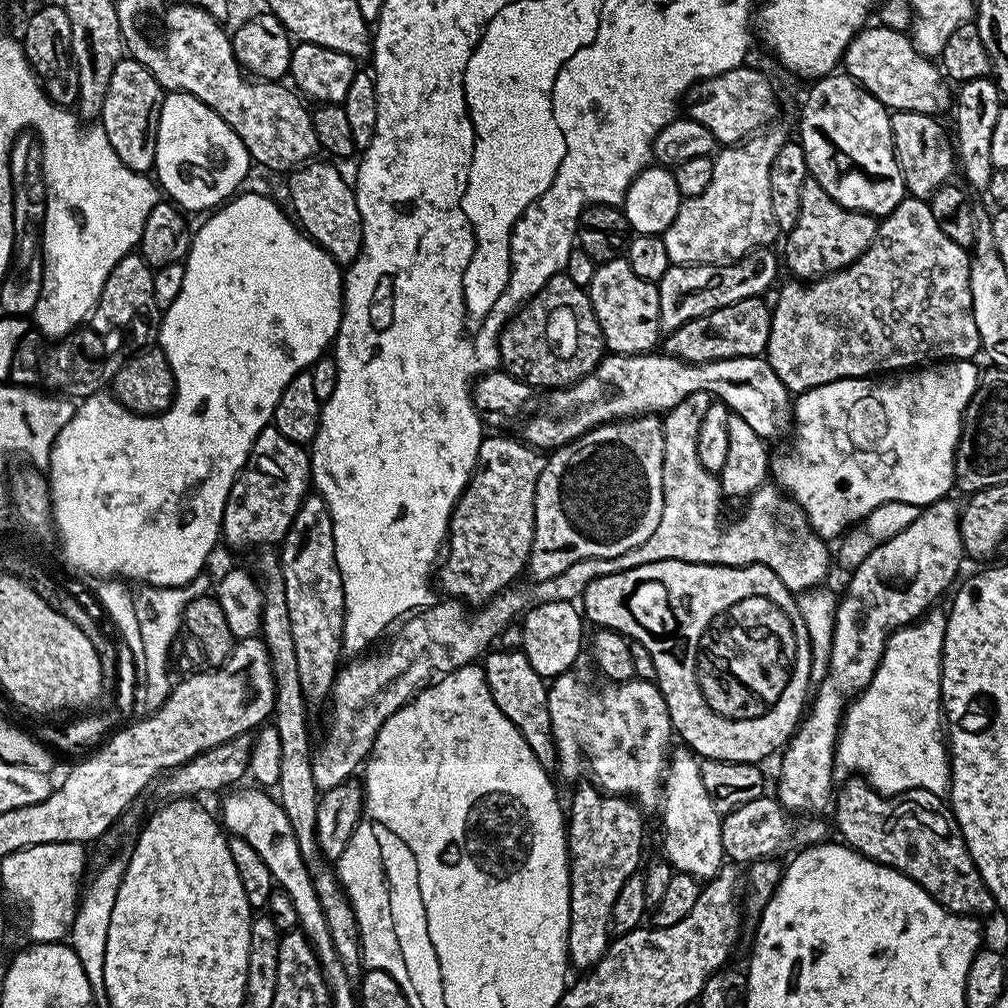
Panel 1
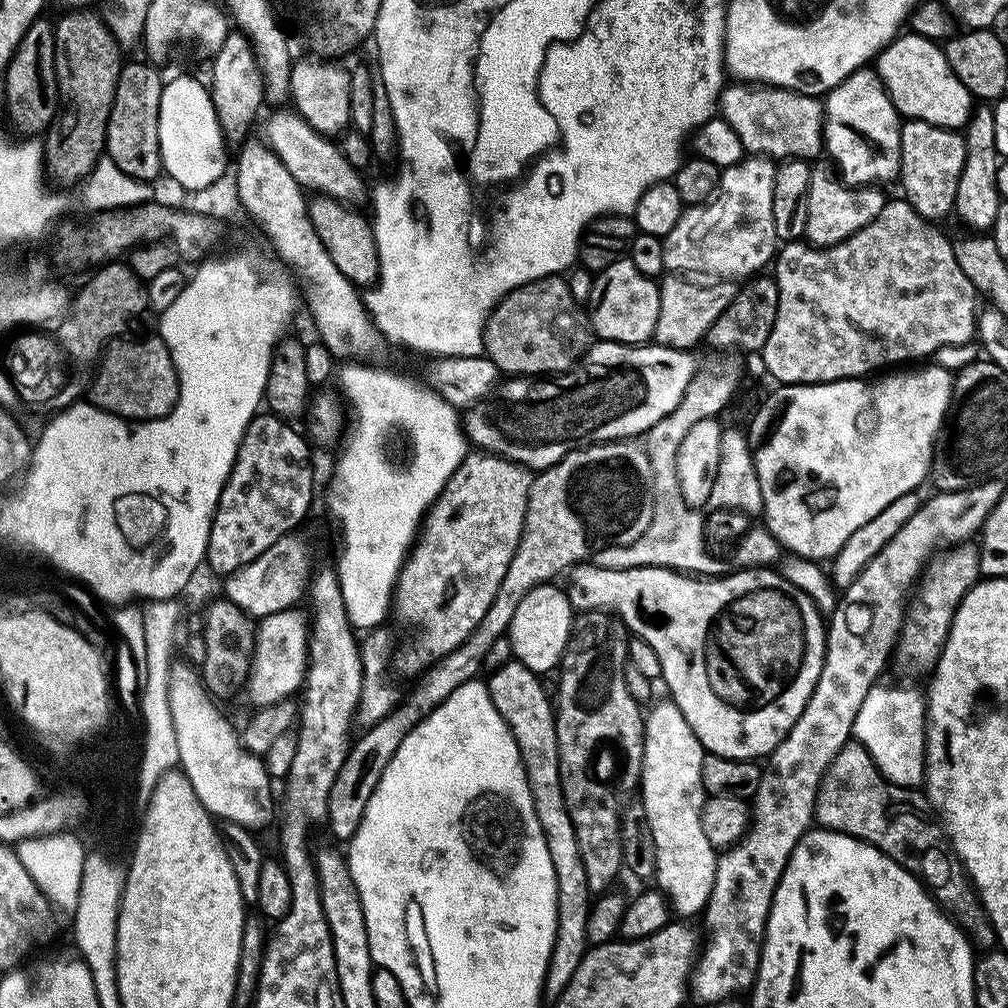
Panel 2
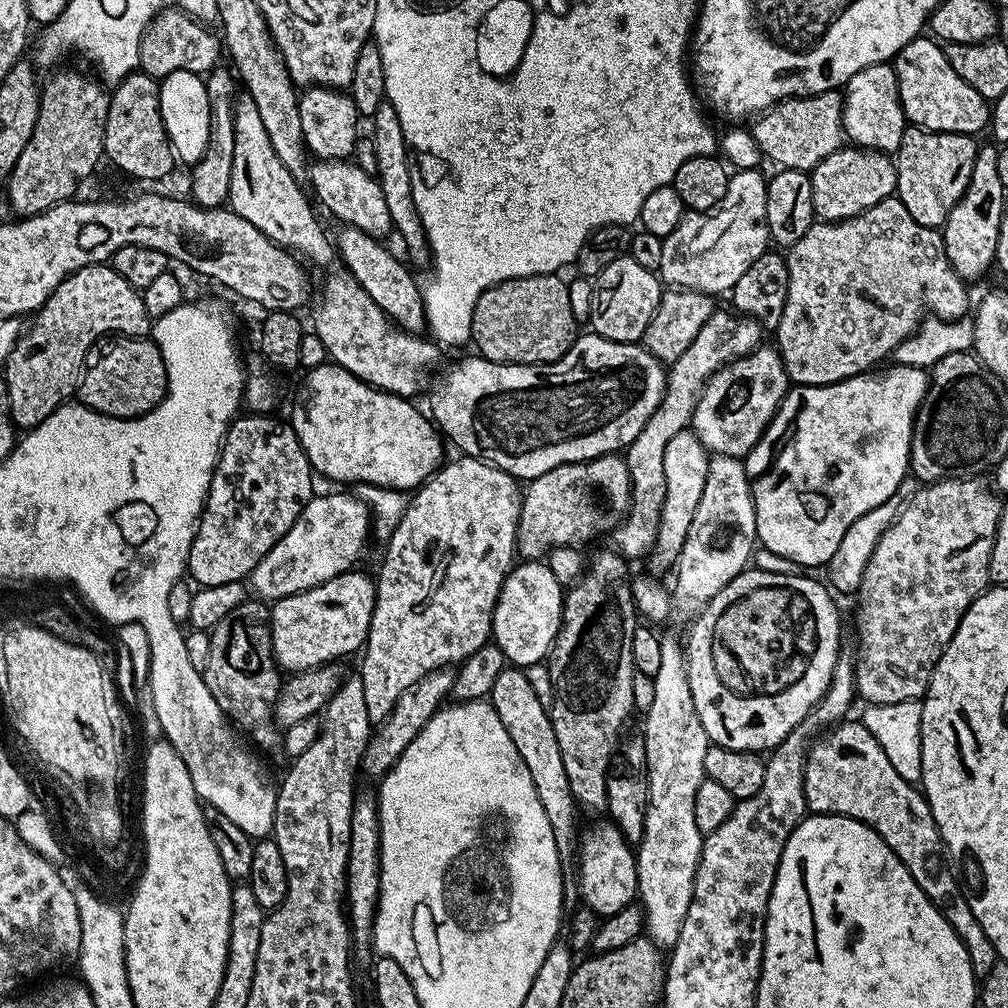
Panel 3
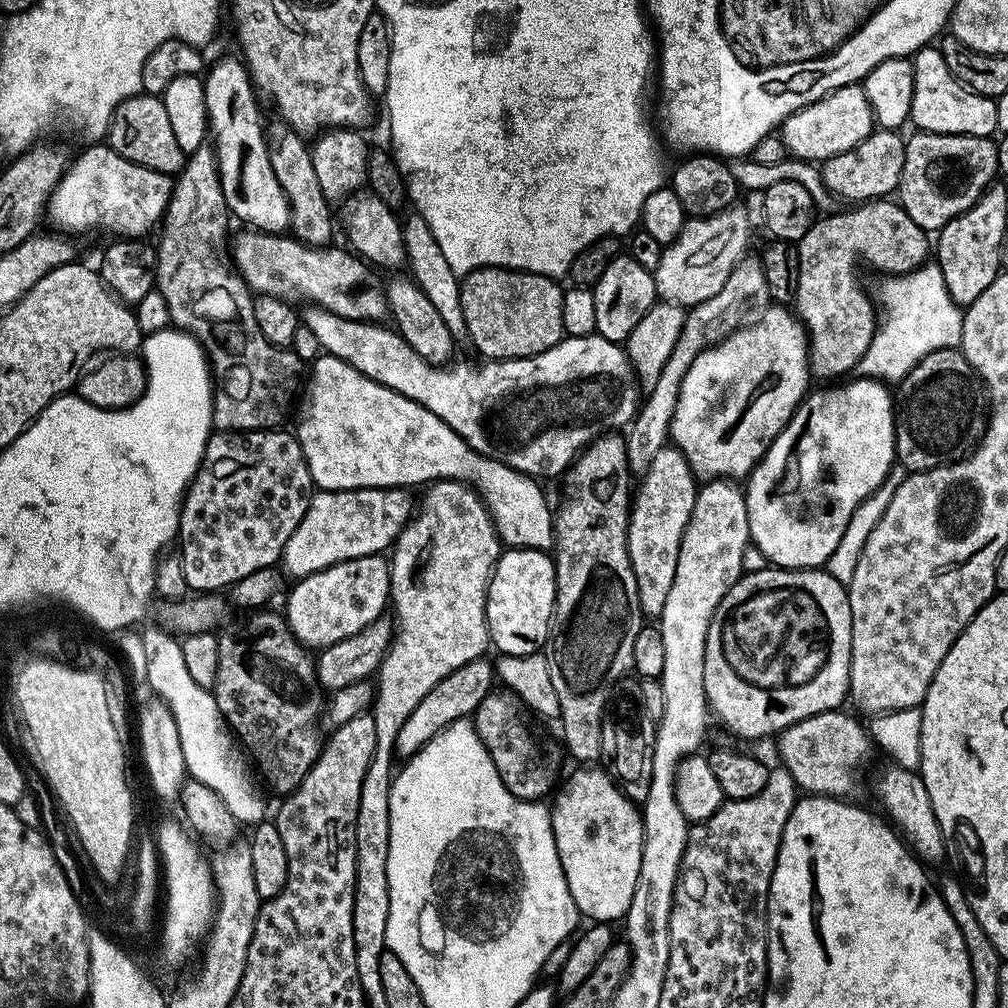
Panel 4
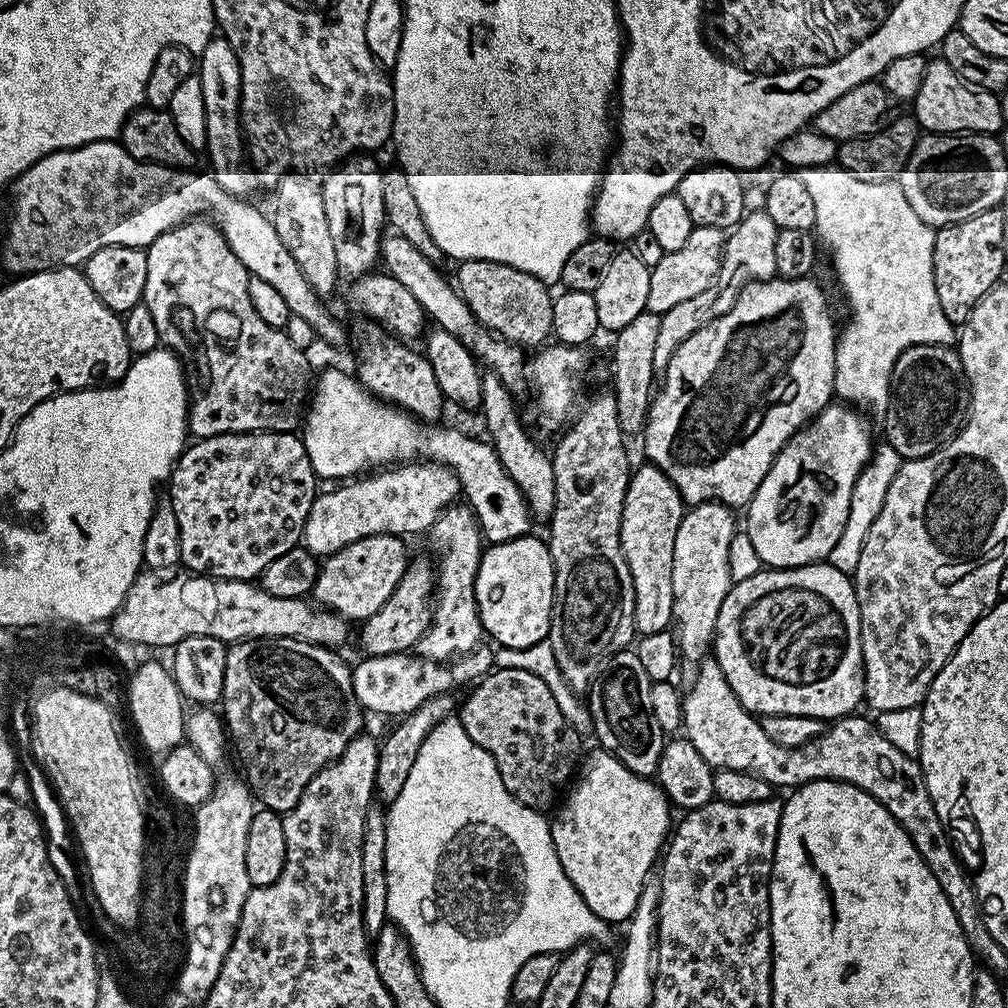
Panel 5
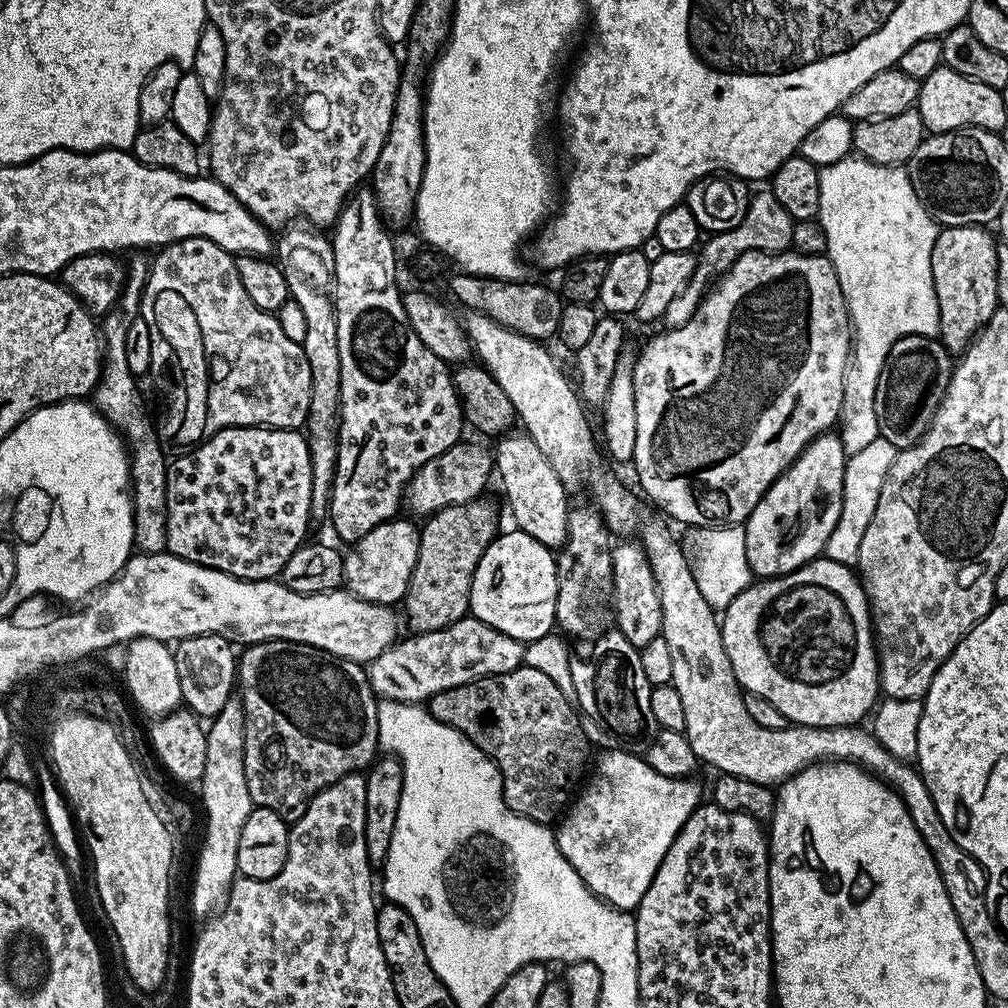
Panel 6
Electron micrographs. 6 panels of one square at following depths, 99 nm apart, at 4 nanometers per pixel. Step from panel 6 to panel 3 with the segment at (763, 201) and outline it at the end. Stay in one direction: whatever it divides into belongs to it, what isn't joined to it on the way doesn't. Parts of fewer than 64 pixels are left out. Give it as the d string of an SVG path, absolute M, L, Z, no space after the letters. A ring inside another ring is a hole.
M713 311L712 317L706 322L706 326L702 326L702 330L698 330L698 335L695 336L694 342L690 342L690 346L684 351L682 358L678 358L667 369L664 396L660 400L660 405L656 407L654 414L650 414L646 426L642 426L642 430L638 434L638 438L634 438L634 442L628 445L626 449L626 459L632 479L632 507L628 515L625 516L624 523L615 533L615 536L617 535L617 546L615 545L615 547L618 549L619 555L625 558L631 558L631 556L647 557L648 553L652 551L652 543L656 541L658 522L662 514L662 502L666 498L666 469L662 467L662 454L666 454L666 442L670 442L670 438L674 438L674 434L685 431L691 425L692 415L696 409L696 397L699 396L704 385L708 383L708 379L719 368L725 368L734 360L750 356L757 348L761 347L762 329L760 325L751 319L741 318L735 311L727 311Z

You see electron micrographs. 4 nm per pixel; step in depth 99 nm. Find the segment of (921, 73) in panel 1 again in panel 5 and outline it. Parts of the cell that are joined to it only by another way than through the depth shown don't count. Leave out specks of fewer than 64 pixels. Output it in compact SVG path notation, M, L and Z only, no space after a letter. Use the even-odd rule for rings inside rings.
M942 58L929 63L926 78L914 101L916 113L914 119L921 129L928 134L996 134L1005 127L1002 118L1000 97L995 92L987 92L967 84Z

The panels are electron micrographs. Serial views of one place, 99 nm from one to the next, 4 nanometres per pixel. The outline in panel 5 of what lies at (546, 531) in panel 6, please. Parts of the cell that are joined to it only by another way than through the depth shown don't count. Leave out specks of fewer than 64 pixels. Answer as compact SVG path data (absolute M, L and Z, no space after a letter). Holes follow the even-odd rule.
M488 370L481 375L482 413L484 412L484 420L488 423L488 432L492 435L490 443L496 449L506 474L510 474L510 478L514 478L518 490L522 490L524 500L528 503L529 513L537 521L547 521L552 515L556 501L552 457L547 451L544 453L532 441L531 434L524 429L523 422L516 414L516 404L508 392L511 392L509 385L505 384L495 372Z

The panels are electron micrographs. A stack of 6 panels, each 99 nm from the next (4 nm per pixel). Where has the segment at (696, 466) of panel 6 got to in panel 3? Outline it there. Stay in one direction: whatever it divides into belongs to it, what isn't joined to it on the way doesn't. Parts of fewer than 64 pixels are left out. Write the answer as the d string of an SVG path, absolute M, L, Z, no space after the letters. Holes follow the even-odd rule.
M761 346L752 355L734 360L725 368L719 368L708 379L708 383L696 397L691 431L695 432L709 453L743 458L768 429L768 424L779 410L789 387L784 357L775 347Z

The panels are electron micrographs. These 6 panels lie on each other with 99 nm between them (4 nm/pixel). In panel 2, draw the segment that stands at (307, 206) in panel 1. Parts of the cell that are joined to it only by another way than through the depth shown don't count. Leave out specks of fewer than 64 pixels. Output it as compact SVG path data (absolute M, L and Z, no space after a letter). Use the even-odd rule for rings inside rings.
M316 194L308 201L310 222L314 222L314 230L317 231L318 238L322 238L322 246L326 246L326 254L330 254L334 266L338 266L338 270L346 274L346 278L353 284L371 286L380 279L378 246L374 242L369 217L352 208L355 207L337 200L335 196Z

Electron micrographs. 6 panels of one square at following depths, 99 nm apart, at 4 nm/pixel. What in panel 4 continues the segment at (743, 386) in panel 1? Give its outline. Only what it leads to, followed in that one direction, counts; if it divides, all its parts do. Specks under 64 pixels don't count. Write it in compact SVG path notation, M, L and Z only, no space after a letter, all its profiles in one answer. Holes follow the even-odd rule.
M308 306L305 308L308 309L302 312L302 324L309 328L315 338L318 338L321 349L323 349L327 355L337 356L339 360L346 362L350 366L354 366L354 370L366 374L374 382L378 382L382 386L386 386L390 390L394 390L398 394L410 398L414 402L426 406L426 410L438 414L438 418L442 418L442 422L446 422L446 426L450 426L455 430L455 432L478 454L488 456L491 460L502 462L506 466L510 466L519 472L525 472L526 475L533 478L545 478L544 476L556 475L559 477L561 474L567 473L568 469L572 466L573 460L575 460L592 441L598 439L598 437L602 435L611 433L613 430L623 429L635 420L636 413L640 411L642 389L640 381L636 378L636 372L632 369L631 362L628 361L627 351L625 351L617 341L607 340L598 334L590 336L565 335L564 339L558 341L556 345L546 349L544 353L534 354L532 357L518 357L513 360L489 359L487 362L480 362L480 365L453 363L451 366L441 366L426 362L426 358L422 358L418 355L418 353L400 337L400 333L396 331L395 327L387 326L388 328L383 328L385 325L380 322L347 320L325 308L317 308L315 306Z

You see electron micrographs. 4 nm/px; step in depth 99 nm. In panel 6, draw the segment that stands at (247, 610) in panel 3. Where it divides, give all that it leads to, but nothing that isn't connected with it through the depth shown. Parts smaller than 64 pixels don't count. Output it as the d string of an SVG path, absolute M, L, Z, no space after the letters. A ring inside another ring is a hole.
M267 640L261 644L247 645L238 656L238 688L244 702L244 769L246 770L246 786L250 790L250 798L257 808L274 810L282 819L294 822L302 818L308 803L324 788L334 782L346 778L352 772L363 773L377 759L378 745L378 714L376 705L378 697L373 692L368 673L353 660L343 660L334 654L324 652L314 646L295 644L289 640Z

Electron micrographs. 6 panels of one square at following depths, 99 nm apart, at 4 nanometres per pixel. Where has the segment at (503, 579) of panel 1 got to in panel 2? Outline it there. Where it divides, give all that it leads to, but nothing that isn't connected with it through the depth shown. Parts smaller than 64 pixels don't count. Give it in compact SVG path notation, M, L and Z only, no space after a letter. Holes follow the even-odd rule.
M483 450L469 451L458 470L454 470L440 491L439 498L432 503L424 517L412 551L404 560L396 579L391 611L402 623L417 628L420 636L413 638L409 648L404 648L401 652L399 649L394 660L395 671L397 668L404 676L410 672L419 673L423 664L431 665L450 654L450 650L462 646L478 622L486 618L486 610L490 610L494 594L498 594L502 578L506 578L506 570L520 545L533 479L533 473L524 465Z

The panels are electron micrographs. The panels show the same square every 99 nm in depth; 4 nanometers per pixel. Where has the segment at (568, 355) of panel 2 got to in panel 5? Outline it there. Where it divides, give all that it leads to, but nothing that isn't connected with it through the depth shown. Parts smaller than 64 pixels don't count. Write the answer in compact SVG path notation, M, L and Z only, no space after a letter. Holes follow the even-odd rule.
M488 259L462 260L456 268L454 284L457 292L470 306L476 320L488 331L523 348L539 347L551 337L554 296L550 294L549 285L516 267Z

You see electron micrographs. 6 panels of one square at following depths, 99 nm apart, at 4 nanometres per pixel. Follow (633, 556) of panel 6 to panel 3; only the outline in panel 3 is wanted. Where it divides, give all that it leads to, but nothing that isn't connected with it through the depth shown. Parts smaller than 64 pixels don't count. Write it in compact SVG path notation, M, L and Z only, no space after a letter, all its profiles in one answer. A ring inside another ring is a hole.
M691 430L674 434L674 438L666 442L666 454L662 454L662 467L666 469L666 498L662 502L656 541L652 543L652 551L646 557L650 571L664 572L667 568L669 571L682 554L686 534L690 534L690 522L694 522L694 510L698 510L698 502L702 499L702 486L706 486L709 459L708 449L702 446L700 439Z

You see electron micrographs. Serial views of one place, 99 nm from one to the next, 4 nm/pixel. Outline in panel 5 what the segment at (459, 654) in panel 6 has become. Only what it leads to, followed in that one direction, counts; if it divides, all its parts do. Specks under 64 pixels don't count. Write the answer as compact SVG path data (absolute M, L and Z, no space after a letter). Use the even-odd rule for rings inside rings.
M477 646L465 656L457 656L451 661L450 667L444 662L426 660L419 654L390 654L389 656L367 656L361 659L360 665L352 668L354 694L365 713L377 712L380 716L396 716L403 718L422 702L435 696L451 693L452 683L468 684L479 681L494 668L493 649Z

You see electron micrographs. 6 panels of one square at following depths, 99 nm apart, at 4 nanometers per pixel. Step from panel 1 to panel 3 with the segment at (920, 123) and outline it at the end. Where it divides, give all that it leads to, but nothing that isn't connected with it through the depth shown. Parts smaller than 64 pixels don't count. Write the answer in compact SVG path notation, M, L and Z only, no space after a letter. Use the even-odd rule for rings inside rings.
M915 126L905 127L900 148L894 153L896 162L895 195L910 210L910 218L927 228L939 229L947 216L970 186L970 176L974 174L977 141L971 135L963 132L927 132L925 128Z

